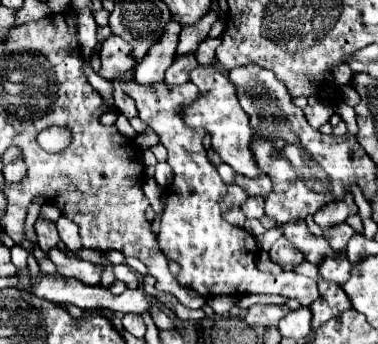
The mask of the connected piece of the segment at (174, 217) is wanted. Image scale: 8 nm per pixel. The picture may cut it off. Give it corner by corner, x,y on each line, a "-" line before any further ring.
111,35
103,45
101,45
101,69
99,75
107,81
121,81
123,91
127,95
131,95
135,99
135,105
139,109
139,117
161,137
161,143
165,145
165,149
169,151
167,163
171,165
175,179
173,179
173,187
171,187
171,195
169,195
169,203
165,205
165,211
161,215
161,231
159,231
159,249
163,251
163,255
169,261
179,263
181,271
175,275
177,283
193,289
197,293
201,293
203,297
215,297
215,295
245,295
245,293
271,293
271,295
283,295
289,299
299,299
299,303
303,307
309,307
317,297
317,283
305,275
297,275
295,271
289,273
279,273
279,275
271,275
271,273
261,273
255,265
255,253
257,253
257,241
255,237
241,229
241,227
233,227
231,223
223,221
221,213
219,213
219,199
225,193
225,183
221,181
217,169
209,163
207,153
203,149
203,137
205,137
205,129
191,129
185,127
185,123
181,121
181,117
175,113
175,109
179,105
187,105
189,101
197,99
197,87
193,83
183,83
183,85
167,85
165,81
153,83
153,85
137,85
137,81
131,79
123,79
123,75
131,75
135,61
133,61
133,47
123,41
117,35

